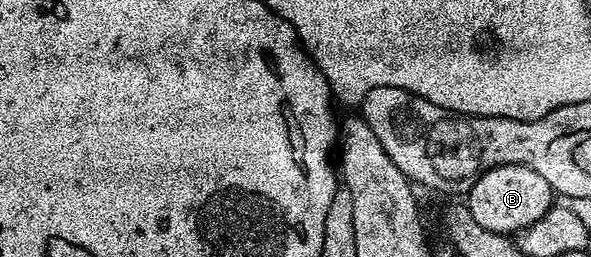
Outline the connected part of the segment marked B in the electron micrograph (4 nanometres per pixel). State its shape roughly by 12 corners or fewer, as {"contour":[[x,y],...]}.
{"contour":[[497,164],[466,193],[486,230],[519,234],[553,207],[546,178]]}

